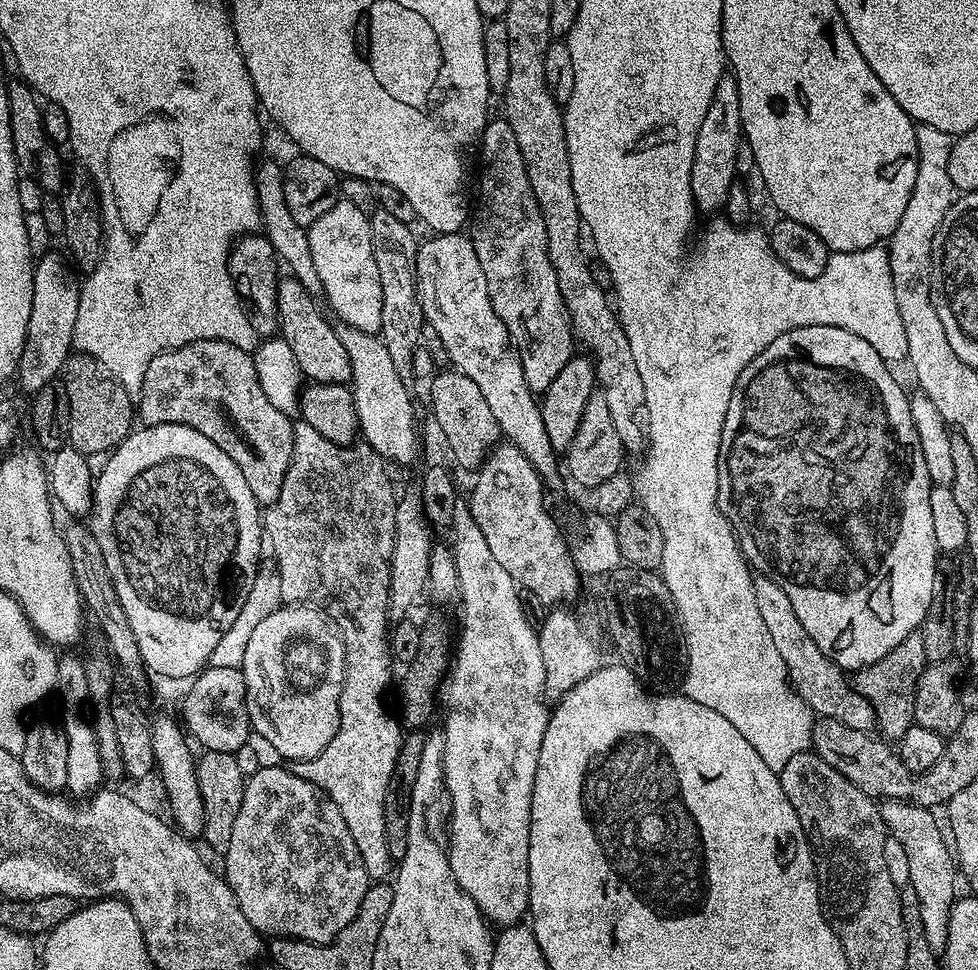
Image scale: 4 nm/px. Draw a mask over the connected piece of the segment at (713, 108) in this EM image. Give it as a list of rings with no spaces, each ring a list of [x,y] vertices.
[[[725,74],[718,78],[718,86],[714,86],[714,98],[710,98],[706,118],[702,118],[702,126],[698,126],[698,138],[694,142],[690,190],[696,203],[697,213],[716,211],[719,213],[725,207],[732,183],[738,178],[736,159],[741,139],[738,82],[735,76]]]

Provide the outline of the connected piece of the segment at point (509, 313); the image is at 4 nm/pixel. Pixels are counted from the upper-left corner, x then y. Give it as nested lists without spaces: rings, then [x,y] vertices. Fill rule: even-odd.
[[[489,119],[484,131],[480,133],[479,148],[480,164],[484,169],[480,172],[480,205],[477,208],[475,205],[474,215],[470,220],[470,228],[473,228],[470,239],[478,262],[482,262],[482,272],[486,274],[491,304],[511,334],[513,347],[522,362],[527,385],[533,392],[542,394],[574,355],[576,343],[571,320],[568,311],[565,310],[565,303],[562,302],[561,291],[558,290],[557,274],[550,266],[546,226],[542,222],[534,190],[530,190],[530,178],[526,174],[522,150],[518,150],[518,138],[514,138],[514,130],[508,125],[507,120]]]

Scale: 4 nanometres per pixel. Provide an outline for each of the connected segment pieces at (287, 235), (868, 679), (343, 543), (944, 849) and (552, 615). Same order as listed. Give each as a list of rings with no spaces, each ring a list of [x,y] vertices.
[[[268,160],[264,165],[257,167],[254,172],[256,178],[256,193],[260,199],[260,223],[263,235],[267,236],[269,242],[274,246],[279,263],[288,267],[287,271],[310,294],[317,298],[323,297],[324,287],[322,278],[318,278],[318,269],[314,266],[314,258],[310,255],[310,242],[308,233],[298,222],[294,222],[294,217],[290,214],[290,209],[286,206],[286,190],[284,189],[284,169],[278,163]]]
[[[917,630],[906,638],[902,638],[902,642],[898,642],[898,646],[894,646],[894,650],[886,654],[886,658],[878,658],[878,662],[851,673],[852,688],[858,694],[862,694],[866,702],[870,702],[876,715],[879,735],[883,739],[889,742],[899,742],[902,734],[910,730],[914,722],[916,683],[928,663],[926,645],[922,643],[922,634]]]
[[[303,422],[297,423],[292,430],[293,446],[292,446],[292,457],[290,458],[290,464],[286,470],[286,478],[282,482],[282,494],[278,494],[278,498],[272,504],[267,505],[266,511],[262,516],[262,532],[268,540],[272,543],[270,548],[271,555],[276,558],[276,565],[278,570],[282,574],[282,598],[284,604],[288,606],[307,606],[310,608],[316,608],[319,612],[323,612],[328,617],[333,628],[340,633],[340,641],[344,643],[344,653],[346,654],[346,666],[344,667],[344,685],[342,686],[342,694],[340,695],[340,729],[334,734],[334,738],[330,738],[330,743],[326,746],[326,750],[322,750],[322,754],[318,754],[314,758],[309,760],[293,760],[290,764],[290,770],[294,774],[298,774],[298,778],[306,778],[306,782],[310,782],[314,786],[318,786],[326,795],[332,799],[334,806],[338,806],[338,814],[342,814],[342,822],[346,822],[346,830],[350,830],[351,836],[354,837],[354,846],[358,846],[358,854],[362,854],[362,866],[366,866],[366,874],[368,875],[369,881],[372,882],[384,882],[393,875],[394,872],[394,861],[390,854],[390,846],[386,842],[386,814],[384,813],[384,803],[386,802],[386,790],[390,786],[390,778],[394,774],[394,766],[396,765],[396,759],[398,758],[398,750],[400,749],[400,741],[402,739],[402,724],[395,715],[392,716],[388,713],[388,708],[384,705],[384,691],[388,688],[388,679],[392,676],[392,668],[394,669],[394,661],[392,656],[388,652],[388,634],[390,631],[390,621],[388,619],[388,603],[390,602],[390,562],[392,561],[392,555],[394,554],[394,514],[396,513],[396,502],[398,499],[398,492],[392,489],[392,480],[388,477],[389,465],[386,463],[383,456],[380,456],[372,447],[363,442],[353,443],[351,446],[346,444],[335,444],[330,442],[330,438],[322,438],[322,434],[318,434],[318,430],[314,430],[314,426],[305,424]]]
[[[911,800],[883,801],[880,813],[888,835],[902,842],[902,850],[906,850],[906,859],[910,865],[908,887],[914,890],[914,894],[918,894],[918,910],[922,910],[922,930],[926,934],[926,942],[937,954],[943,953],[950,930],[950,910],[952,903],[958,899],[958,864],[946,839],[945,829],[942,824],[940,829],[936,821],[937,813],[933,809],[918,806]]]
[[[553,607],[538,627],[538,650],[542,650],[542,667],[546,670],[542,695],[548,702],[558,701],[570,694],[578,682],[590,678],[590,674],[602,667],[600,648],[596,645],[595,638],[574,613],[567,612],[564,608],[567,607]]]

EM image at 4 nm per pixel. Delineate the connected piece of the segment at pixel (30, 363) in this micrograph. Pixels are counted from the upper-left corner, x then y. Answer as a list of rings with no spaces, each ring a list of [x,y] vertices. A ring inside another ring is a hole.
[[[49,250],[35,261],[32,269],[34,298],[30,306],[28,337],[20,355],[18,381],[28,394],[34,394],[42,386],[61,375],[74,345],[74,322],[78,319],[81,281],[76,280],[72,268],[55,250]]]

